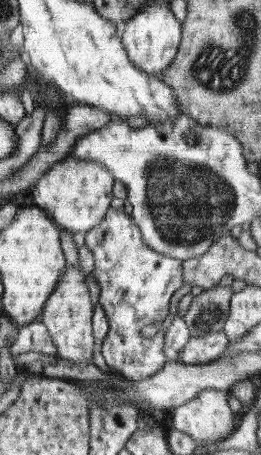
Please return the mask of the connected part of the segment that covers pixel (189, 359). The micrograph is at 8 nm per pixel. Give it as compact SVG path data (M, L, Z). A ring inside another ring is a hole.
M219 329L219 332L190 336L183 350L179 352L177 361L184 362L187 365L210 363L223 355L229 344L226 332L221 329Z

